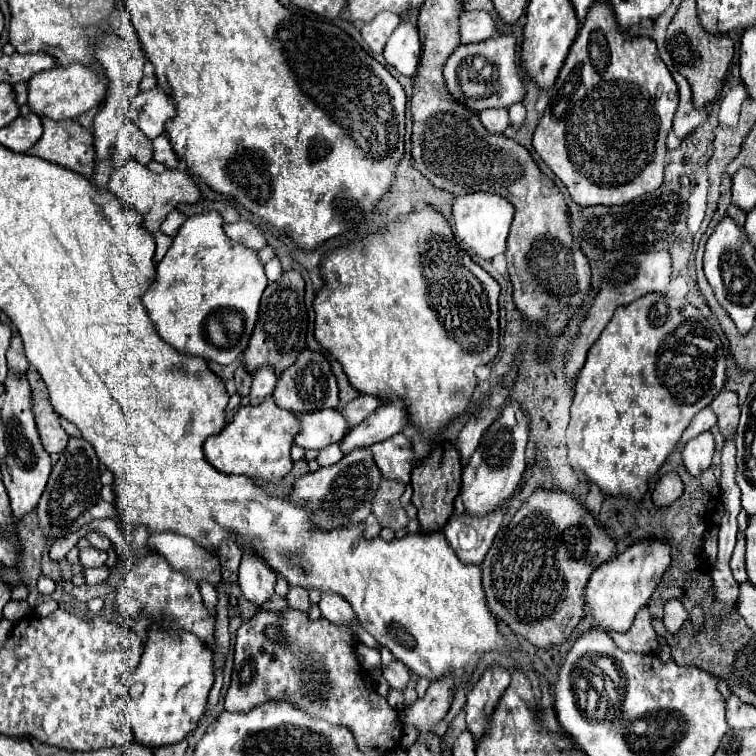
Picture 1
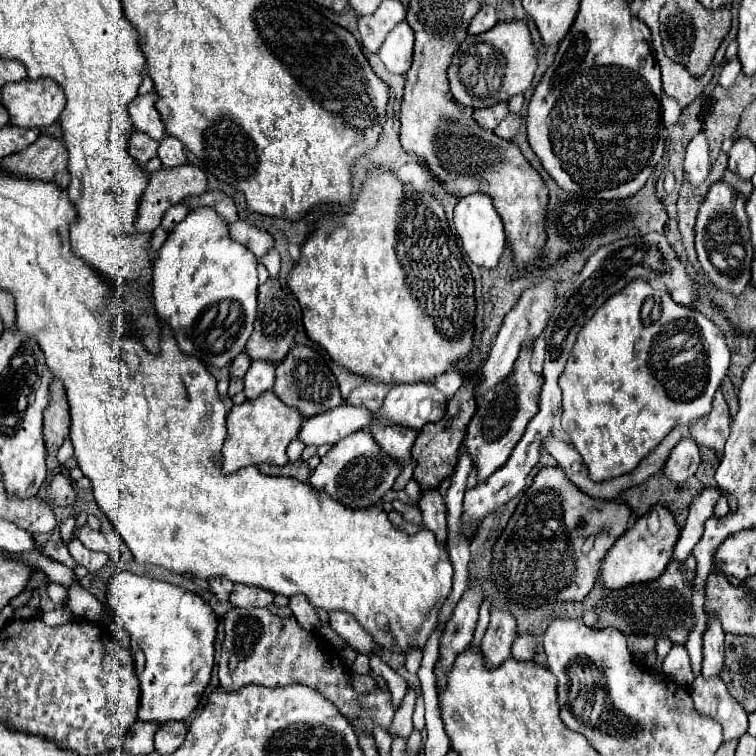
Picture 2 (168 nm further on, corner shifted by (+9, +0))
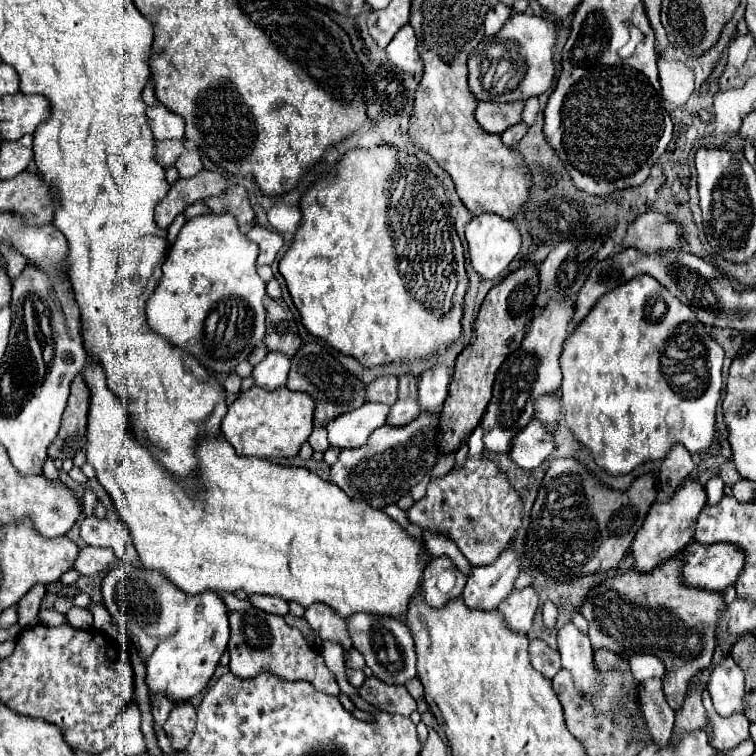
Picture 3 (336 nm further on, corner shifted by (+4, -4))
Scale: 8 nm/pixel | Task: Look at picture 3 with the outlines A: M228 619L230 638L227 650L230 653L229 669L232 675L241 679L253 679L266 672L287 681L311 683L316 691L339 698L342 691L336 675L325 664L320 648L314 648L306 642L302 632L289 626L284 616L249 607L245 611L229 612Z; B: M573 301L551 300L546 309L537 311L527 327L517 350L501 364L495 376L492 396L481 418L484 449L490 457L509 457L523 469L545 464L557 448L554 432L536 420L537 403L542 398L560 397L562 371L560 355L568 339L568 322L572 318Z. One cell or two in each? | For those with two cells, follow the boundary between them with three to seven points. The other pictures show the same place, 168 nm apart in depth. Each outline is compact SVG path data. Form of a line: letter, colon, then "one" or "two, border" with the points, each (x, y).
A: one
B: two, border (535, 420), (517, 434), (513, 440), (509, 456)

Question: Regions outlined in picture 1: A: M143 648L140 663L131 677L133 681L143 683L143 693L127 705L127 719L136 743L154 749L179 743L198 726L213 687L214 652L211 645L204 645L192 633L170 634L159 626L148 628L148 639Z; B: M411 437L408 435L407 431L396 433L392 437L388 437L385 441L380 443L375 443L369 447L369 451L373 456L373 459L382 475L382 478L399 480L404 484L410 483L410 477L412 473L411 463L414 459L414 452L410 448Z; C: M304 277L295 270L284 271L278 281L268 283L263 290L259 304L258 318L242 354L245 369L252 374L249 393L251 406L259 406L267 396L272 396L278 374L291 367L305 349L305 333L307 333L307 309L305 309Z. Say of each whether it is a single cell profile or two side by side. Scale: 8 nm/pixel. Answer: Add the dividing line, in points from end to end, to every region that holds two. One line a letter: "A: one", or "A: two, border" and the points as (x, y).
A: one
B: one
C: two, border (252, 374), (259, 366), (265, 365), (268, 365), (277, 374)

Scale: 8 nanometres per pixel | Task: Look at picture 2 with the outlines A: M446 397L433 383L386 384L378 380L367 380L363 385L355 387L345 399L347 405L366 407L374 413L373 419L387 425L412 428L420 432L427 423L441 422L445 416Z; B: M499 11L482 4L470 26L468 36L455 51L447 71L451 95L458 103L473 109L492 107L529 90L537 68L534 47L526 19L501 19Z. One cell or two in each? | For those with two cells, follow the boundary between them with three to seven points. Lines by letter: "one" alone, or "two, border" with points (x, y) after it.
A: two, border (392, 385), (385, 394), (381, 406), (374, 413)
B: two, border (500, 18), (487, 30), (479, 34), (468, 34)

